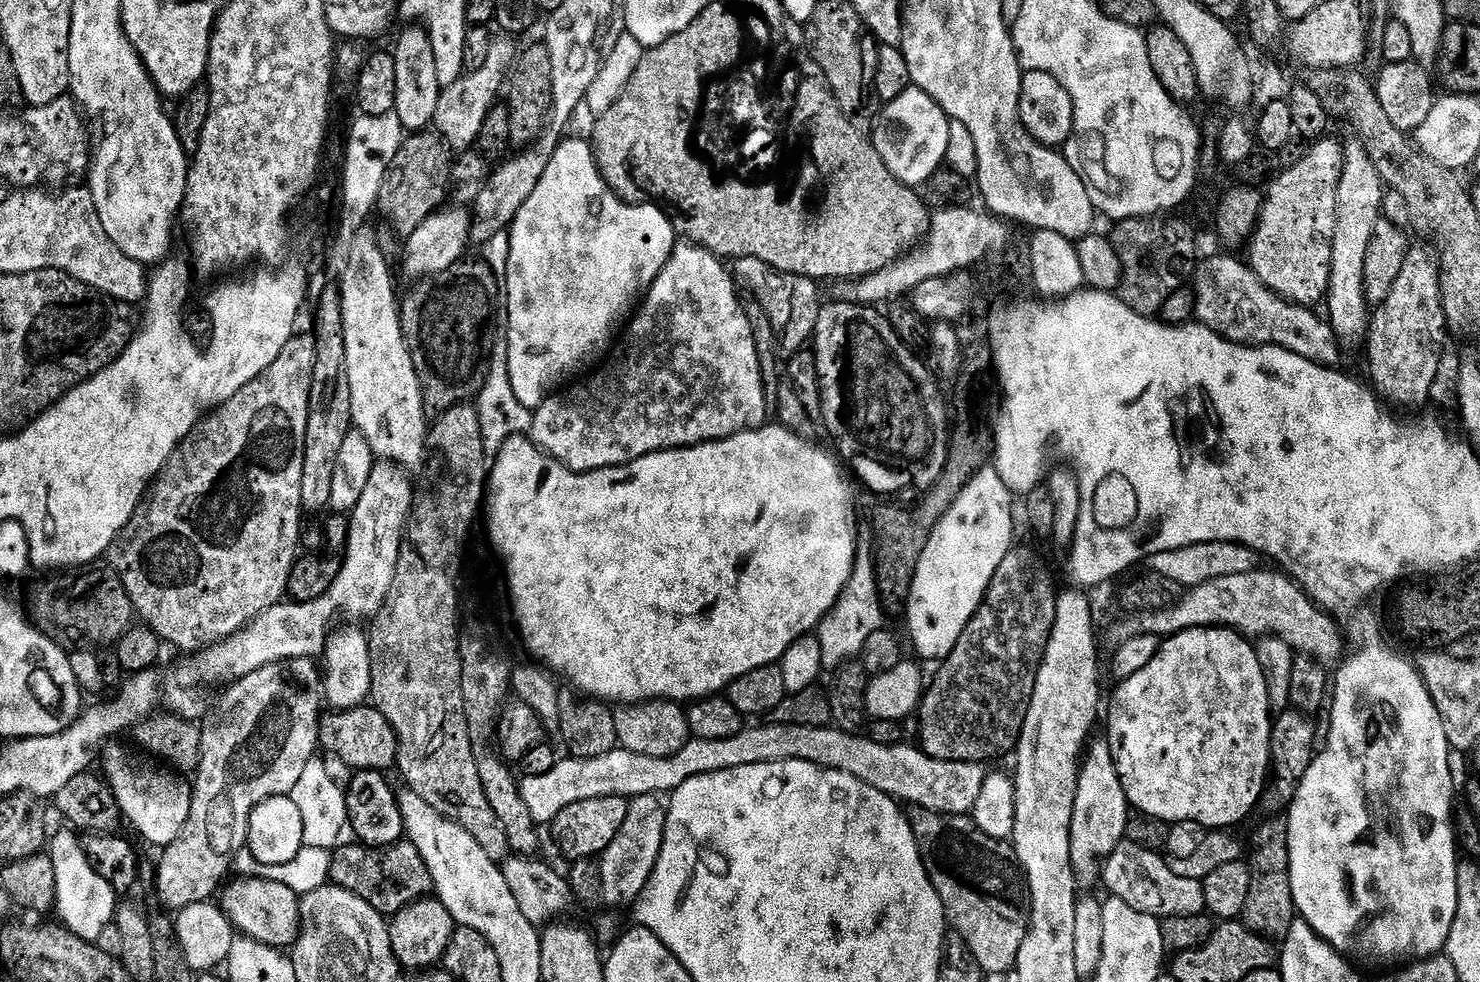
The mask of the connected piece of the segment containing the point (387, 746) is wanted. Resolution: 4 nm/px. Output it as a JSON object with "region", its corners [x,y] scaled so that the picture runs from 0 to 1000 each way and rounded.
{"region":[[[244,719],[236,723],[227,723],[225,729],[220,728],[216,735],[216,761],[223,769],[228,770],[238,784],[251,784],[261,787],[262,782],[268,781],[270,754],[268,751],[266,739],[253,719]]]}

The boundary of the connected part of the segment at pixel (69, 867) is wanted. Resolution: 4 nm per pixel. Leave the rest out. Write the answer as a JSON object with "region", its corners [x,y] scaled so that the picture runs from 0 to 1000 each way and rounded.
{"region":[[[45,846],[41,847],[39,851],[37,848],[34,855],[34,871],[36,878],[36,894],[38,895],[36,929],[41,932],[40,940],[46,948],[56,957],[65,959],[72,945],[74,948],[79,932],[80,910],[74,902],[74,898],[69,894],[69,890],[62,879],[57,860],[55,855],[53,855],[55,852],[51,846]]]}

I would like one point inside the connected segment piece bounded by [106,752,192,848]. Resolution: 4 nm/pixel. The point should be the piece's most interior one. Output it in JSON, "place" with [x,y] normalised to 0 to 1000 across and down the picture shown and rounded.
{"place":[103,816]}

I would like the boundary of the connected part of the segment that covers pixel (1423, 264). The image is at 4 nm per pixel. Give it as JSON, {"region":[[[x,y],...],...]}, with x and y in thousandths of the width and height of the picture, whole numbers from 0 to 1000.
{"region":[[[955,251],[952,254],[947,277],[954,277],[954,281],[965,281],[968,289],[972,289],[970,293],[965,293],[965,301],[970,301],[970,305],[941,305],[938,300],[928,317],[923,343],[927,385],[926,389],[936,408],[943,407],[958,413],[966,407],[967,393],[976,356],[982,344],[978,335],[974,307],[972,268],[962,254]]]}

